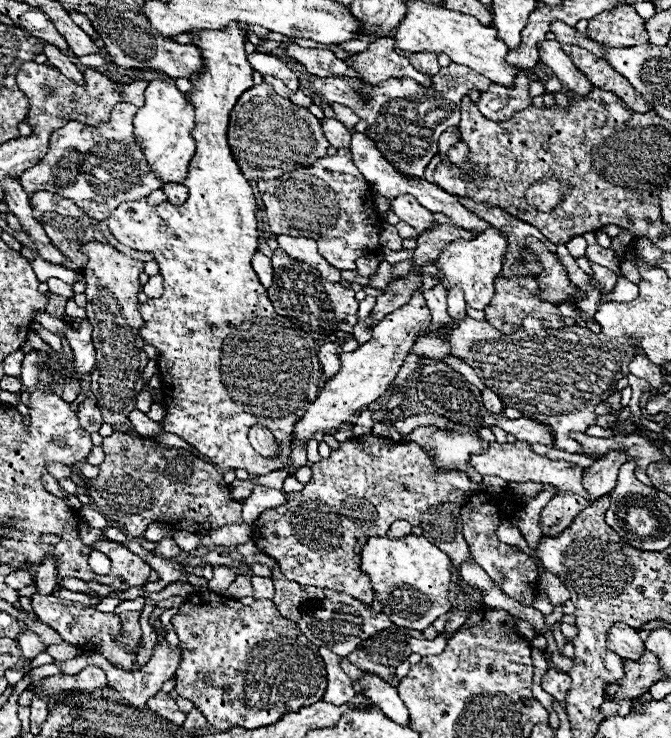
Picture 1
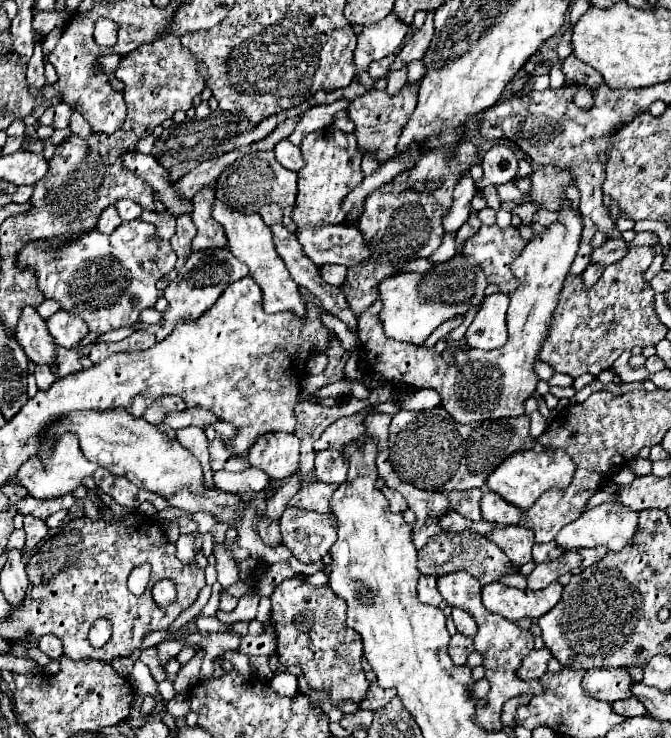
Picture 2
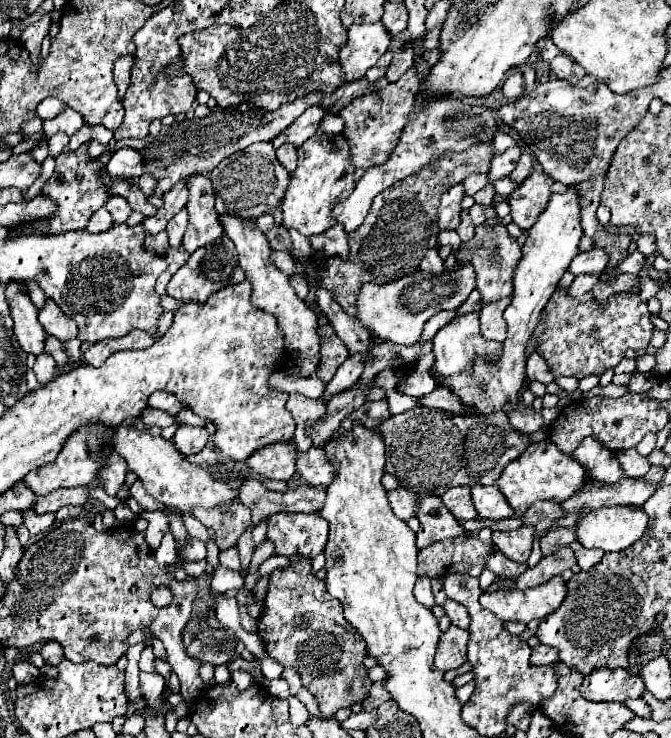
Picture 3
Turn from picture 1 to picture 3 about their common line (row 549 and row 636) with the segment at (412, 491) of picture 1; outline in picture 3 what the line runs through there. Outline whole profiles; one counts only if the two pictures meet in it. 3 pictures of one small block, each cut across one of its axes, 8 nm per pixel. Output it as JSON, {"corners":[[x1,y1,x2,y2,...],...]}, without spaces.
{"corners":[[290,556,288,568,278,568,272,572,264,600,264,612,258,618,258,634,270,658,278,660,284,668,294,668,302,676,302,684,316,698,322,716,330,718,336,714,336,710,362,702,368,696,372,680,368,678,368,668,364,666,364,658,368,656,366,642,362,636,358,636,358,632,354,632,354,628,350,628,350,624,346,624,342,616,342,604,338,604,338,600,328,594,324,580,314,576,312,562,306,556]]}

